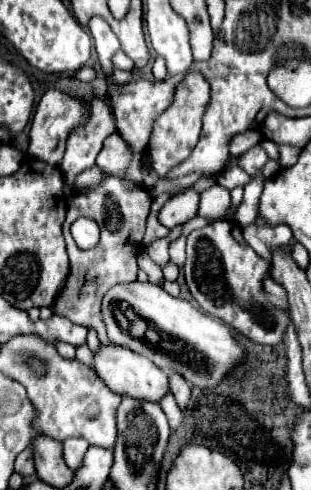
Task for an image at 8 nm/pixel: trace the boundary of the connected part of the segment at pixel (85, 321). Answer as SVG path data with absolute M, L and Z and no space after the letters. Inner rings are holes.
M92 165L84 169L84 173L76 175L74 189L80 189L80 191L74 195L68 207L68 213L66 213L66 221L64 221L64 239L66 239L68 257L70 257L70 275L66 277L62 291L58 293L56 303L52 303L50 309L54 315L68 317L70 321L78 325L94 329L102 345L112 345L112 341L106 335L106 325L102 321L102 297L106 295L110 287L118 283L136 281L138 277L138 259L136 257L140 249L144 249L142 239L144 239L144 229L146 229L146 219L150 213L152 197L142 187L136 187L118 177L110 177L98 165ZM86 189L92 189L92 191L86 191ZM78 217L88 217L96 221L100 227L100 241L90 251L82 251L70 235L70 225Z

